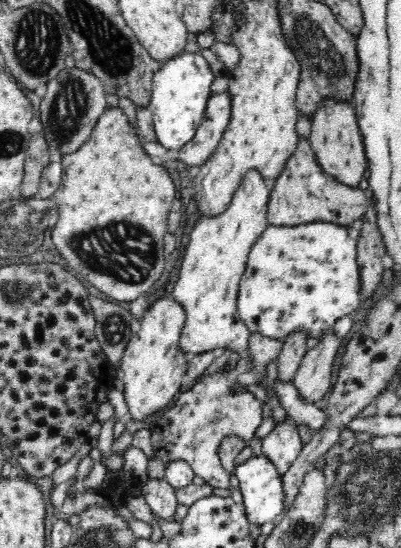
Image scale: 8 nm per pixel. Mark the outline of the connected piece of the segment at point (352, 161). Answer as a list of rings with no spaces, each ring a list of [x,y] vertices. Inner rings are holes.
[[[327,98],[320,103],[319,109],[310,120],[312,133],[309,143],[320,167],[330,176],[335,177],[338,183],[359,187],[358,184],[364,179],[364,173],[368,169],[368,160],[352,105]]]

